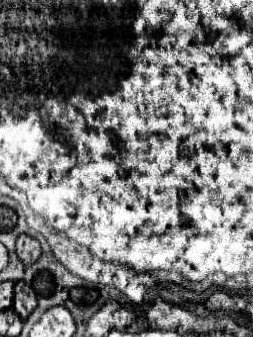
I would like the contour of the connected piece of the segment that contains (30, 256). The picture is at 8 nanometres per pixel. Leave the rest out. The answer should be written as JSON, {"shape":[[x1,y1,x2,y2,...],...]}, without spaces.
{"shape":[[20,235,16,241,16,255,24,265,32,265,40,257,40,243,28,235]]}

